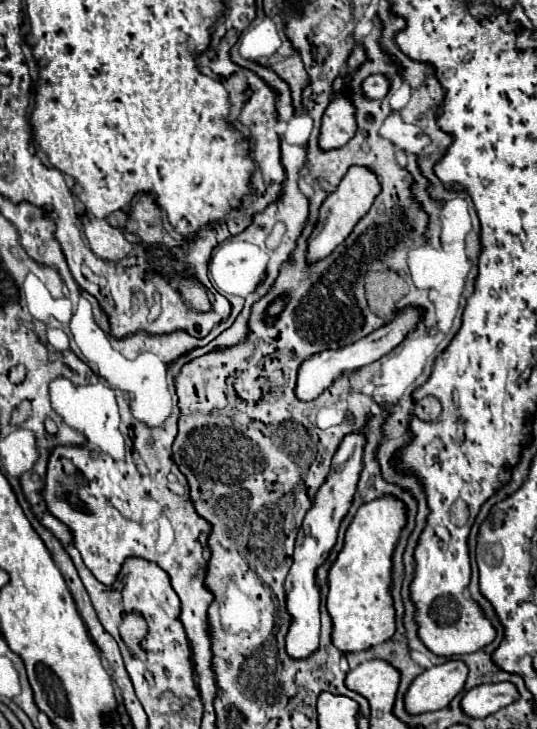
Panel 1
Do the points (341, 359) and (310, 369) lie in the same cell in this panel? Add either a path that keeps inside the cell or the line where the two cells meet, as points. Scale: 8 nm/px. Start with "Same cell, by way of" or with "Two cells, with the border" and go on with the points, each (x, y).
Same cell, by way of (326, 369)

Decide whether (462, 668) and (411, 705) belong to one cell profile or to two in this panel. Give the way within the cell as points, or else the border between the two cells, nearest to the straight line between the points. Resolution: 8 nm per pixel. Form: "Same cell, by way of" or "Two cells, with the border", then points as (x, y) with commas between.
Same cell, by way of (421, 704)

